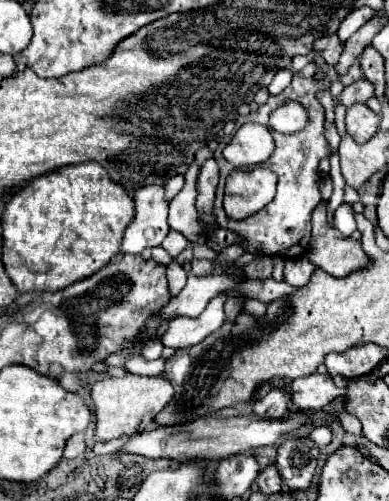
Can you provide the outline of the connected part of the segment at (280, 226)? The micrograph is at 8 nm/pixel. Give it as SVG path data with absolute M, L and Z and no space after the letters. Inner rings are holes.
M317 55L314 61L307 64L300 74L294 74L292 76L292 84L286 90L282 90L278 96L270 96L266 104L262 104L256 112L250 112L246 116L246 120L254 120L254 122L260 122L260 124L266 124L268 126L270 112L274 112L286 100L298 100L300 104L304 104L308 108L308 114L310 114L310 122L308 122L308 126L302 132L296 132L296 134L290 134L290 136L272 132L272 136L276 140L276 152L274 152L274 156L268 162L264 162L264 166L268 166L272 172L278 174L278 190L276 190L274 200L270 204L266 204L262 210L258 210L256 214L252 214L250 218L232 220L232 218L226 216L226 212L222 208L224 180L226 180L226 176L234 168L222 157L221 153L226 145L223 143L219 145L216 150L217 156L219 155L216 158L216 162L220 166L220 184L218 184L218 192L216 192L214 212L218 216L220 228L228 228L228 230L238 232L240 238L242 238L242 244L246 246L248 252L262 250L266 256L288 254L288 258L296 258L296 256L302 256L306 252L306 246L310 242L310 214L312 214L314 206L322 200L322 194L320 194L320 188L318 188L318 182L322 180L322 176L320 176L318 164L320 164L322 158L330 156L330 144L328 144L328 140L324 136L324 122L326 122L324 116L326 116L326 110L322 108L322 104L318 100L318 92L330 90L330 86L332 86L334 80L340 80L344 86L350 86L352 82L358 82L360 78L362 78L360 58L354 60L354 64L348 68L348 72L344 76L340 76L334 66L326 64L322 60L322 56ZM317 64L320 68L324 68L324 72L326 72L326 78L322 82L314 82L312 80L312 76L314 76L314 72L317 70Z

